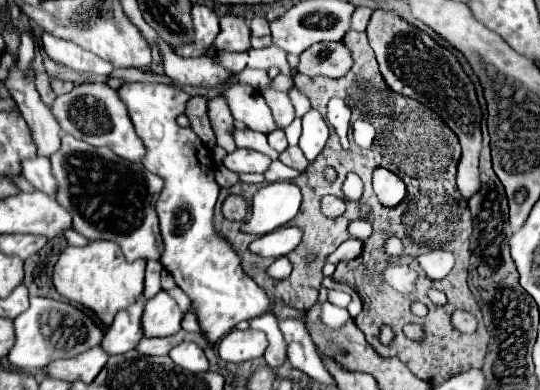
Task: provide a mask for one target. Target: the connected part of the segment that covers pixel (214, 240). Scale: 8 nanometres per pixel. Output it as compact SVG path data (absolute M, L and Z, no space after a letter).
M148 82L124 84L118 94L128 106L136 134L146 148L146 156L142 158L144 168L164 180L164 188L156 202L164 240L162 266L172 274L176 286L192 300L200 334L210 344L216 344L238 322L250 322L268 312L270 298L244 274L240 258L230 244L214 232L212 216L221 188L216 184L210 150L192 130L184 130L176 124L176 118L186 112L190 96L174 86Z

